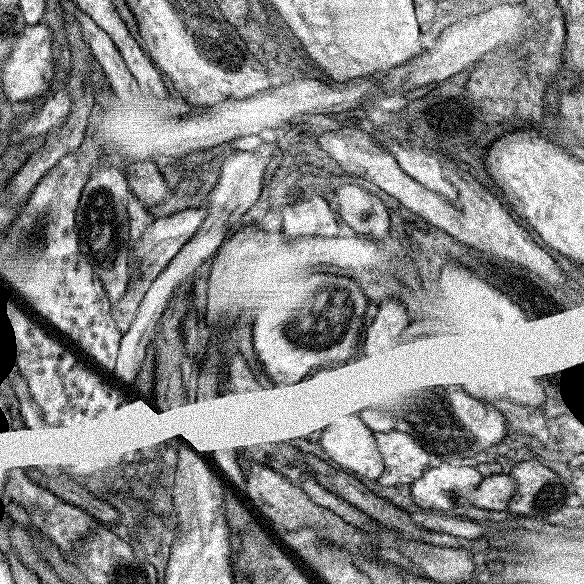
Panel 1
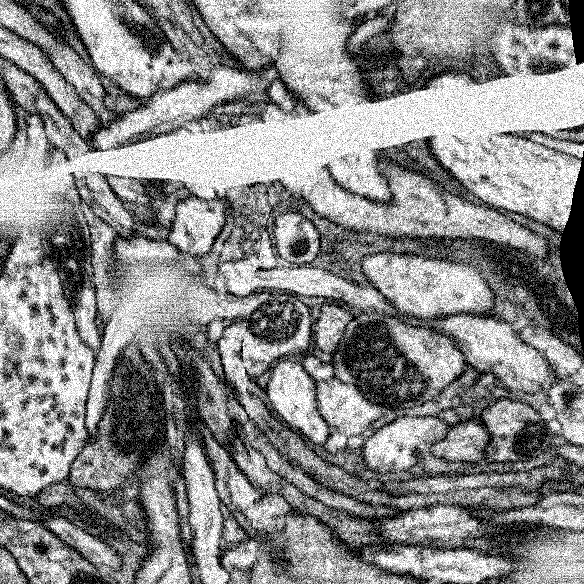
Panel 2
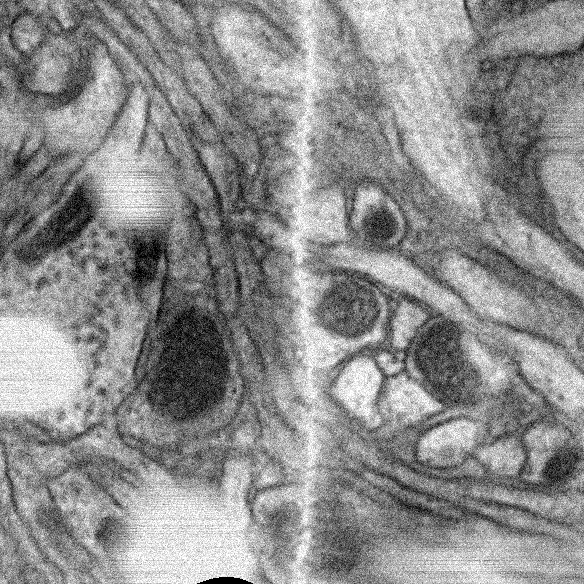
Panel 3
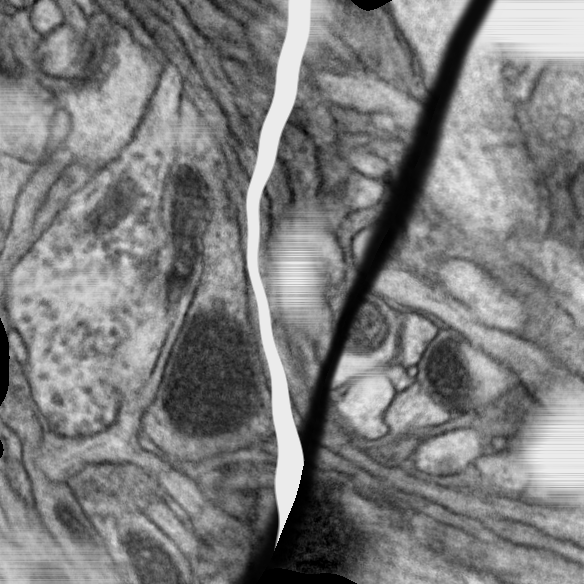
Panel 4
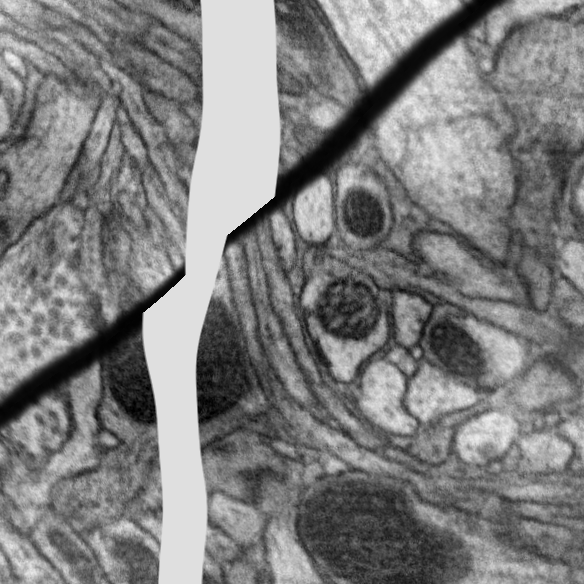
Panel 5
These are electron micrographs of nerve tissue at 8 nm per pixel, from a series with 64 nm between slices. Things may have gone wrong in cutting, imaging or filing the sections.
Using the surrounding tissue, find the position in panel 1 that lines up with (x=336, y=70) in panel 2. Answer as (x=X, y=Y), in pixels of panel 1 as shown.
(x=408, y=124)

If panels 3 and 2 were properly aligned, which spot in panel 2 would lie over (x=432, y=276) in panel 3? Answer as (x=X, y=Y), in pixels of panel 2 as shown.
(x=349, y=280)

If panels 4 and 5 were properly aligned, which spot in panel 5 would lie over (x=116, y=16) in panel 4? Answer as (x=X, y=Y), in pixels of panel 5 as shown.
(x=51, y=73)

